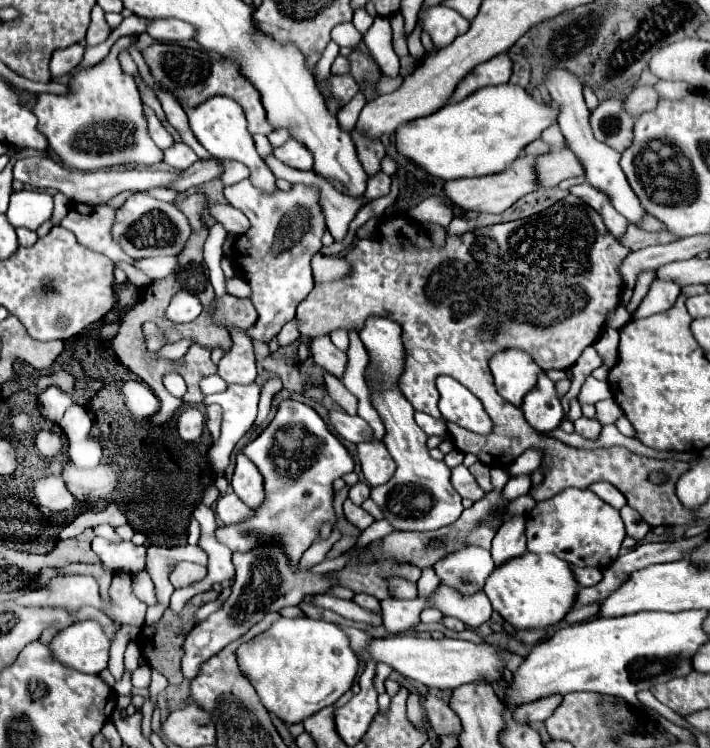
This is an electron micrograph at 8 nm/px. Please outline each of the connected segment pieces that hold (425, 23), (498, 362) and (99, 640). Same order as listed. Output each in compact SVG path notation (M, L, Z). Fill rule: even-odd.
M437 5L437 7L421 11L418 20L423 31L431 35L431 41L433 41L431 55L441 51L445 45L453 43L453 37L469 29L469 21L445 5Z
M519 349L497 353L489 361L489 367L495 377L497 393L515 407L521 407L525 395L535 389L537 373L541 373L537 363Z
M81 621L63 629L51 641L51 655L65 667L81 673L99 673L107 667L111 641L97 621Z

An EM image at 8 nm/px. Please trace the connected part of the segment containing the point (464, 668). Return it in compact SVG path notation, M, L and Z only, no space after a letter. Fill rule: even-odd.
M393 635L387 639L371 639L363 653L359 653L361 661L387 663L399 675L419 681L425 687L435 689L457 689L459 685L473 683L477 679L487 679L489 683L501 677L503 663L497 655L495 645L477 645L463 639L423 639L415 635Z

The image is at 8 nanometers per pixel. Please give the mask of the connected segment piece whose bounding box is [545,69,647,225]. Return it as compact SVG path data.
M553 69L553 73L549 73L549 77L545 77L545 85L547 85L547 91L551 93L551 99L559 105L559 127L561 127L561 133L565 135L565 141L567 141L567 147L575 153L575 157L579 159L583 171L585 171L585 177L587 177L587 183L593 185L595 189L603 191L613 207L631 223L631 225L639 225L643 221L643 217L647 215L647 211L643 209L643 205L637 201L637 195L633 193L619 161L621 161L621 153L615 151L613 147L601 143L595 139L593 135L593 129L589 125L589 109L585 105L585 99L583 99L583 87L579 85L577 77L573 77L571 73L565 73L563 69Z

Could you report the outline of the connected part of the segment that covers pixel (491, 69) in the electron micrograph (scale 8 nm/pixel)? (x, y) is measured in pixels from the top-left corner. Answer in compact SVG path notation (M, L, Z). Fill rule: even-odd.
M499 53L497 57L477 65L473 69L473 73L469 73L462 79L452 94L449 102L461 101L469 96L469 93L485 87L485 85L503 85L509 83L513 71L513 61L509 57L509 53Z

